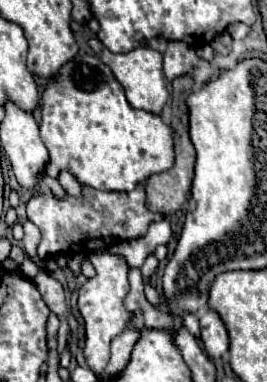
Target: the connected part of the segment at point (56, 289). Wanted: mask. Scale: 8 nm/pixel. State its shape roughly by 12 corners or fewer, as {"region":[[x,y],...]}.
{"region":[[47,271],[33,279],[60,320],[58,356],[67,343],[68,307],[62,284]]}

